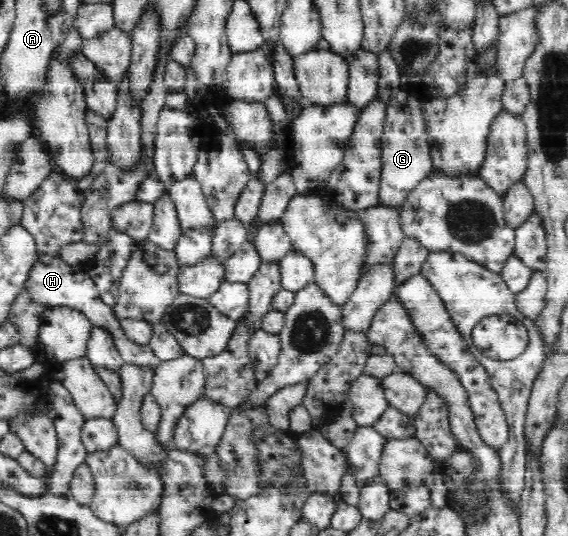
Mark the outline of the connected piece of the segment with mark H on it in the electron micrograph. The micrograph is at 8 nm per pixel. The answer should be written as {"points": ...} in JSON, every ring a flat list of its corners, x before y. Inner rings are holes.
{"points":[[39,254,39,262,35,264,35,268,29,274,29,280,25,282,25,291,27,294,32,294,38,301,53,307,67,307,82,312,95,329,101,329,111,337,125,363,154,366,154,368,161,364,149,346,136,344,125,335,125,332,120,328,115,311,102,301,86,270,77,270,75,267,65,264,61,258,55,259]]}

